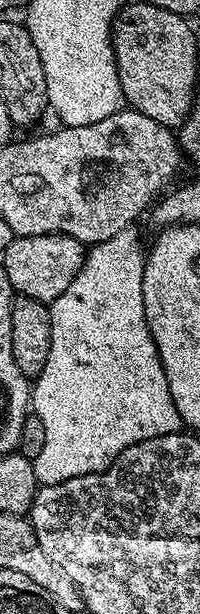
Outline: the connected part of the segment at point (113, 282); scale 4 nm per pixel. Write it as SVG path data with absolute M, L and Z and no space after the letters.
M130 227L114 234L114 238L106 238L106 242L91 245L87 249L82 270L78 270L74 282L70 282L70 286L66 286L66 290L62 290L62 294L58 294L58 298L51 301L48 310L50 314L50 355L46 357L46 366L42 366L40 375L35 377L30 388L31 411L34 413L35 419L42 422L42 430L46 430L46 446L42 446L42 454L38 454L32 460L37 485L57 484L82 474L103 472L105 468L115 462L118 454L122 454L122 450L126 450L138 442L146 442L146 438L158 438L162 434L181 431L182 421L170 398L170 390L166 386L166 374L162 370L162 362L152 337L152 331L146 326L146 306L142 306L142 274L144 273L146 254L143 246L142 248L140 246L140 236L136 231L135 227Z

